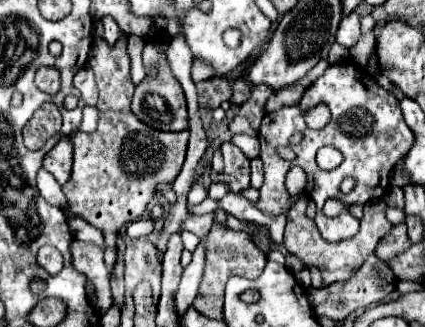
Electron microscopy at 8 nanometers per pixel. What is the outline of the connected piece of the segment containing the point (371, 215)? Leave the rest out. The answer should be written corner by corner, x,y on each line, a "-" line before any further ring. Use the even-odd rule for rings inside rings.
306,195
300,197
300,201
290,209
288,213
288,223
286,223
286,231
284,231
284,247
290,251
290,253
296,253
296,257
300,261
304,261
306,265
314,263
320,273
322,273
322,285
332,285
336,281
348,281
354,277
354,273
364,265
366,257
370,253
374,253
378,241
392,229
392,223
384,217
384,209
386,209
386,203
382,199
378,201
370,201
366,203
364,207
364,217
360,221
360,231
350,237
348,241
338,241
338,243
328,243
320,237
316,225
312,219
306,217

